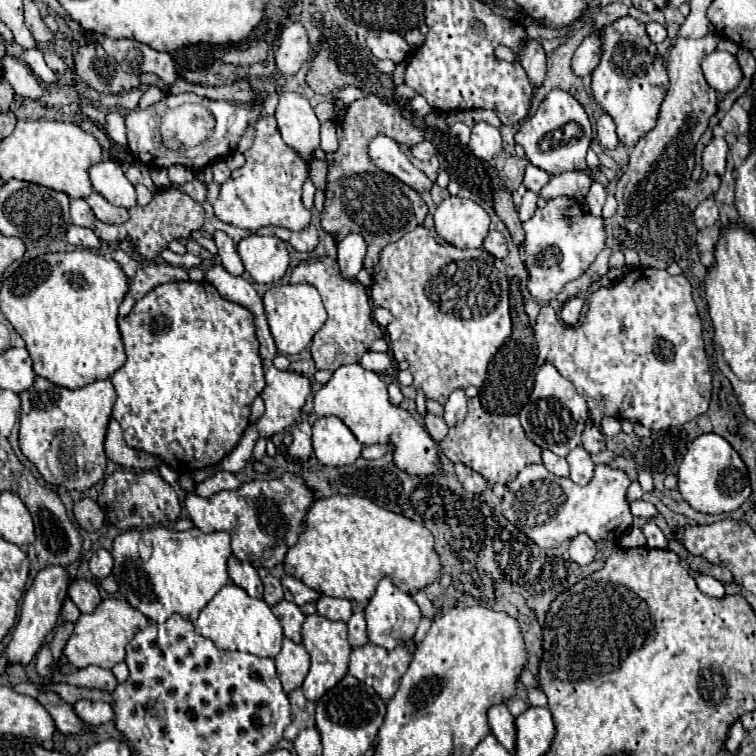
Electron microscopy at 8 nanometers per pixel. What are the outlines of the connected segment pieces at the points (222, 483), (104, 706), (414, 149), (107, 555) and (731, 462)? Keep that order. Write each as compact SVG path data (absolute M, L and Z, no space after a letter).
M221 470L221 472L217 472L215 476L207 478L205 482L197 484L197 494L203 496L203 498L209 498L209 496L215 494L215 492L235 490L235 488L239 488L239 486L241 486L241 480L239 480L235 474Z
M77 700L73 704L75 708L75 714L85 720L87 724L91 726L99 726L99 724L107 724L107 722L113 722L115 714L113 714L113 708L111 704L107 702L91 702L91 700Z
M419 142L417 146L407 146L407 148L417 160L429 160L435 154L435 148L431 142Z
M105 548L95 550L93 556L91 556L91 560L89 560L89 568L91 568L91 572L95 574L97 580L105 578L111 572L111 568L113 568L113 556L111 556L111 552L107 552Z
M701 434L697 436L681 466L679 466L679 492L685 502L689 502L691 508L705 514L723 514L737 510L751 494L749 486L749 474L741 460L741 456L733 450L733 446L717 436L717 434Z

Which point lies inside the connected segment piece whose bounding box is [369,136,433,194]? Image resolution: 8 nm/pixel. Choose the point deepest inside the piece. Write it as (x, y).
(385, 152)

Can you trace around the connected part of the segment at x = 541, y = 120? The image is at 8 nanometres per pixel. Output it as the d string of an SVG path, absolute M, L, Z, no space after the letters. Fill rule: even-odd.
M551 90L547 98L541 102L537 112L521 122L521 128L515 136L515 142L525 148L527 160L547 170L549 174L563 174L569 170L585 170L585 154L591 144L591 122L583 106L567 92L563 90ZM573 122L573 132L569 132L565 126Z

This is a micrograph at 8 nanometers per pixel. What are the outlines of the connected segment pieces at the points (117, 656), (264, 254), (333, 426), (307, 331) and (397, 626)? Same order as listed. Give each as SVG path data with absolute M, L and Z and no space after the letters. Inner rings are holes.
M105 598L93 614L81 614L63 654L67 656L67 662L77 668L85 668L91 664L101 668L113 668L115 664L125 660L125 646L131 642L133 634L137 634L139 628L149 626L149 622L151 620L147 620L139 610L133 610L129 602Z
M251 234L237 244L245 270L257 284L279 282L289 268L287 242L277 236Z
M325 416L313 424L313 448L321 464L347 466L361 456L363 444L337 416Z
M309 284L271 286L263 296L263 304L265 304L265 316L269 322L275 346L285 356L299 354L303 348L307 348L309 342L313 340L315 332L327 322L327 312L321 302L321 296Z
M383 578L375 590L375 596L369 600L369 604L365 608L369 642L383 646L385 650L393 650L393 648L397 648L403 642L413 638L421 618L423 618L423 614L421 614L419 606L415 604L415 600L409 594L401 592L389 578Z

